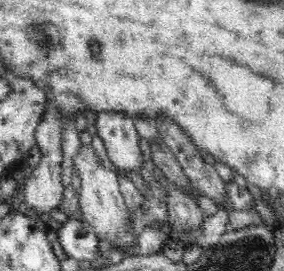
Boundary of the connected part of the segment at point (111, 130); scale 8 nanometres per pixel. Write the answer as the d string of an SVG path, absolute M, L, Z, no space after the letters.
M101 112L96 134L104 142L108 158L115 166L118 176L129 176L129 172L139 172L143 162L143 152L139 147L141 137L129 116L115 112Z

